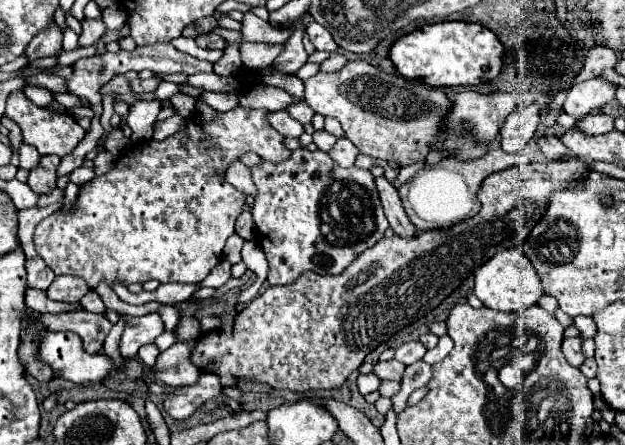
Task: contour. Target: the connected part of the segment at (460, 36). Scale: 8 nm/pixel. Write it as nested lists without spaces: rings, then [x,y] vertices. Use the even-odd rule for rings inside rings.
[[[440,21],[422,25],[394,41],[388,49],[388,57],[402,77],[422,79],[432,87],[480,85],[496,79],[502,71],[502,43],[498,37],[478,23],[464,21]]]

